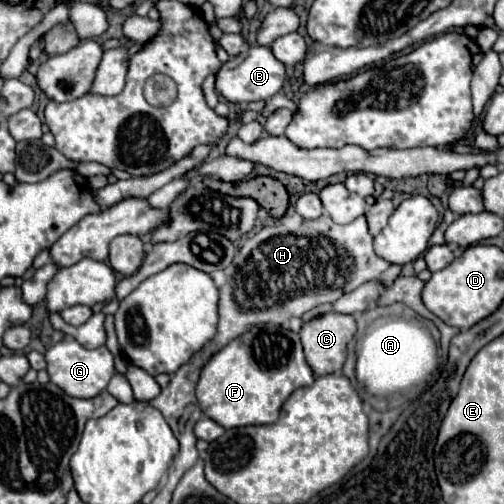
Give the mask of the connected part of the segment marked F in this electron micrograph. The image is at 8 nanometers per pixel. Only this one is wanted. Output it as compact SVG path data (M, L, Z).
M267 323L233 339L203 367L197 383L201 411L225 429L247 425L269 425L279 419L281 405L299 387L311 385L313 371L305 361L299 335Z

